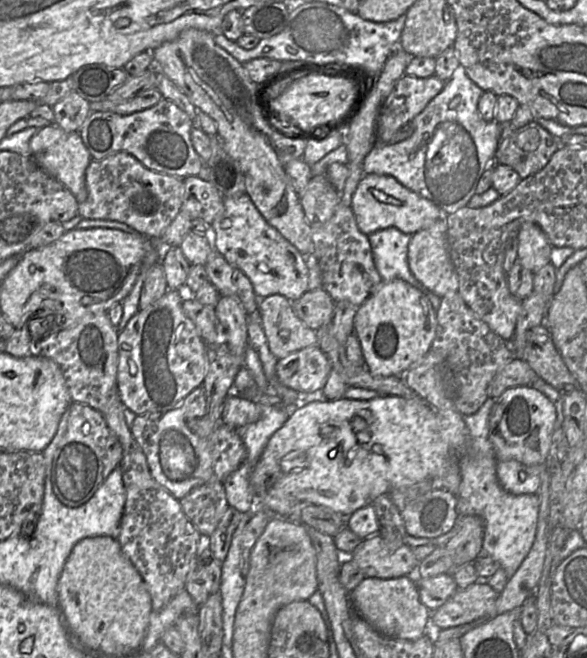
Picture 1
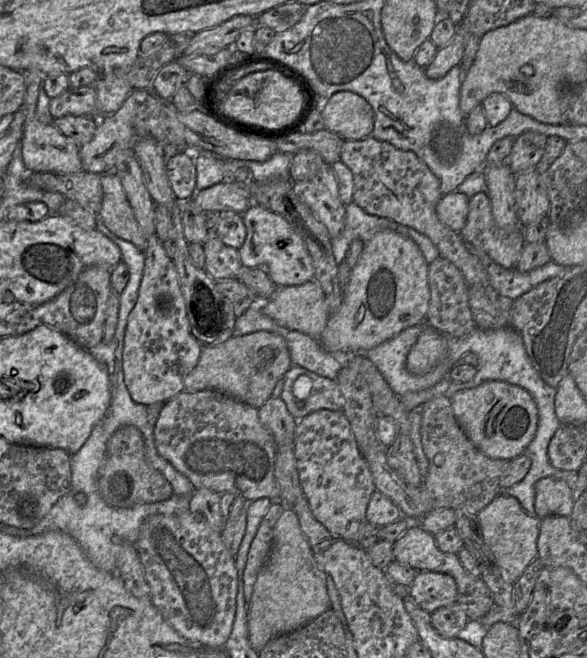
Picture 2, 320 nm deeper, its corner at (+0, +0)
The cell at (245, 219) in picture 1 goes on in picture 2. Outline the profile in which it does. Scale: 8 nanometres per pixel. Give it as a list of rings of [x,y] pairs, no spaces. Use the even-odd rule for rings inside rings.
[[[251,204],[242,214],[246,228],[243,245],[237,250],[242,266],[261,268],[276,286],[293,286],[314,279],[315,268],[303,238],[281,215]]]

